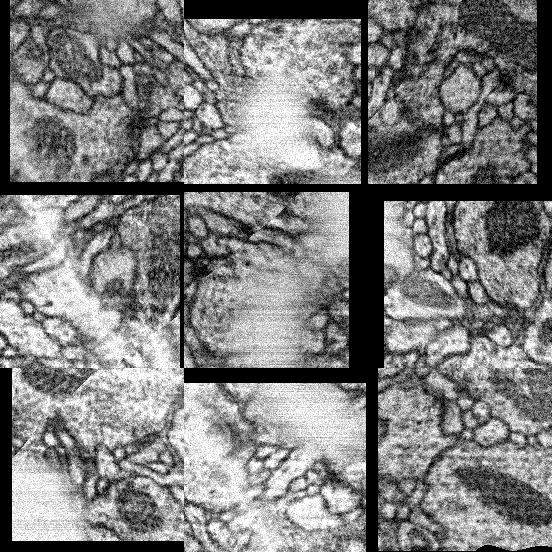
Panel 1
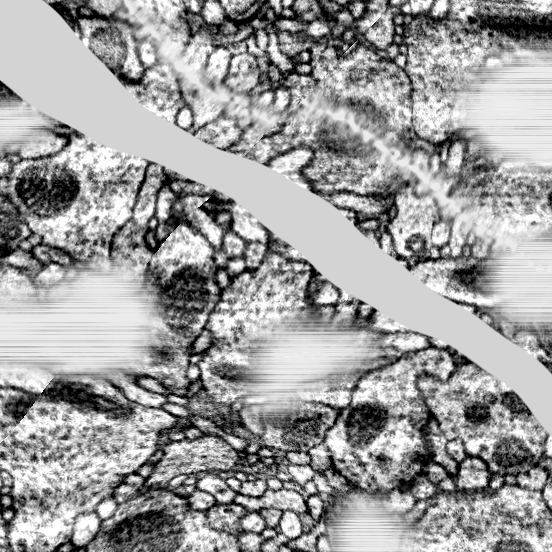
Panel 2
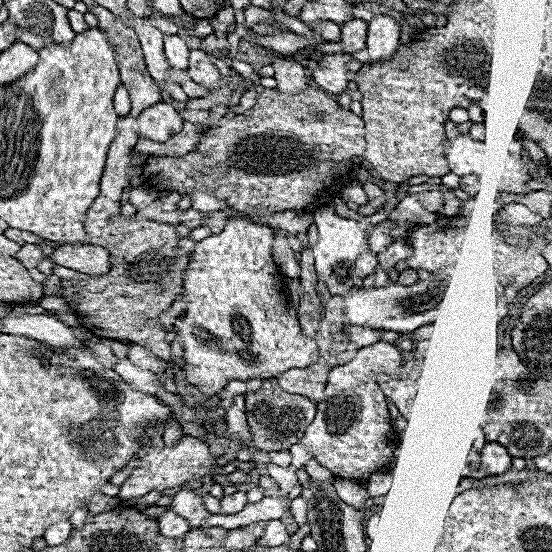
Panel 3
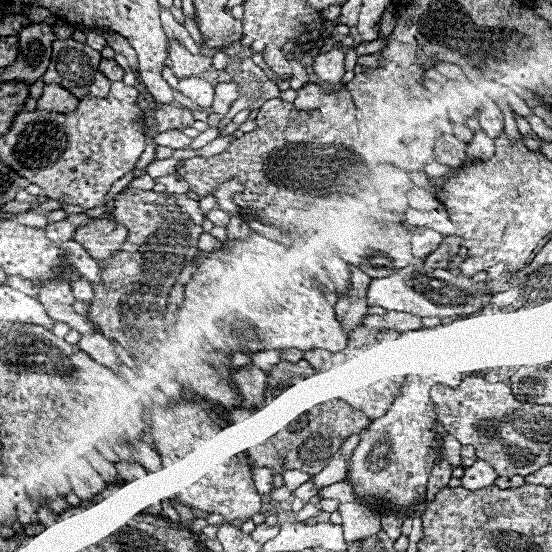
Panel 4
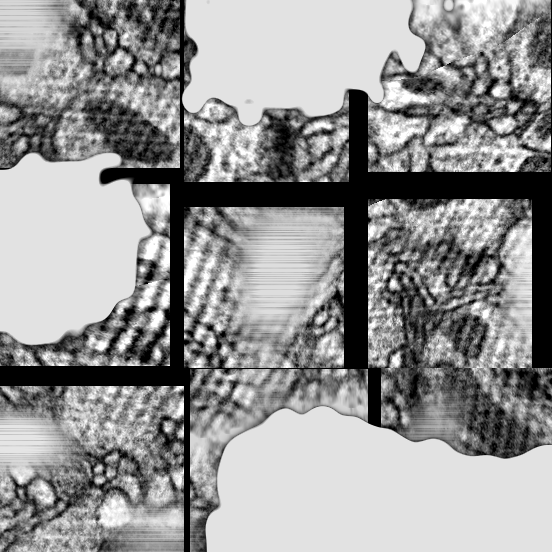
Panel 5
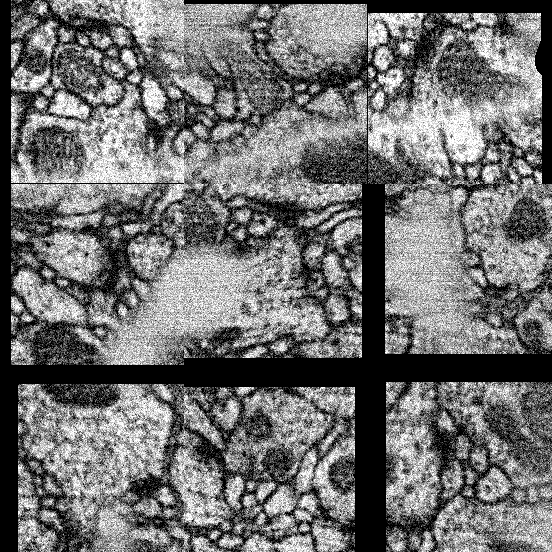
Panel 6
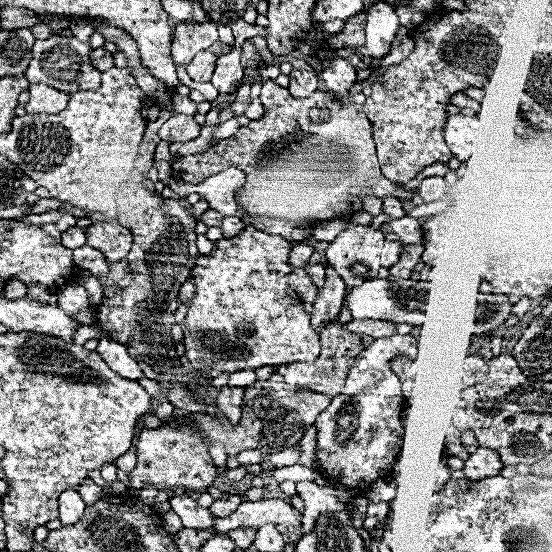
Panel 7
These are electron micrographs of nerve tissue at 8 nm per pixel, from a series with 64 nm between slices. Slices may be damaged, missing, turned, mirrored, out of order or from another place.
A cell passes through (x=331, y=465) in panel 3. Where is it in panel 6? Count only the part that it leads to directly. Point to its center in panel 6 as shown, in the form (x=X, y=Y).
(x=396, y=476)

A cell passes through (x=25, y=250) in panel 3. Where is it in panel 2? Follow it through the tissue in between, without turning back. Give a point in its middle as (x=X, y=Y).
(x=51, y=275)

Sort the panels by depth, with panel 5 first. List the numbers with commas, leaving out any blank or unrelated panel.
5, 1, 6, 4, 7, 2, 3

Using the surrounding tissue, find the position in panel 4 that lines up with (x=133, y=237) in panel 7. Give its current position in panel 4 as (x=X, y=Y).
(x=126, y=232)

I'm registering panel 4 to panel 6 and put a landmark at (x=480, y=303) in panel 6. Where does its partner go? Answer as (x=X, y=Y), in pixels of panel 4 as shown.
(x=469, y=313)

